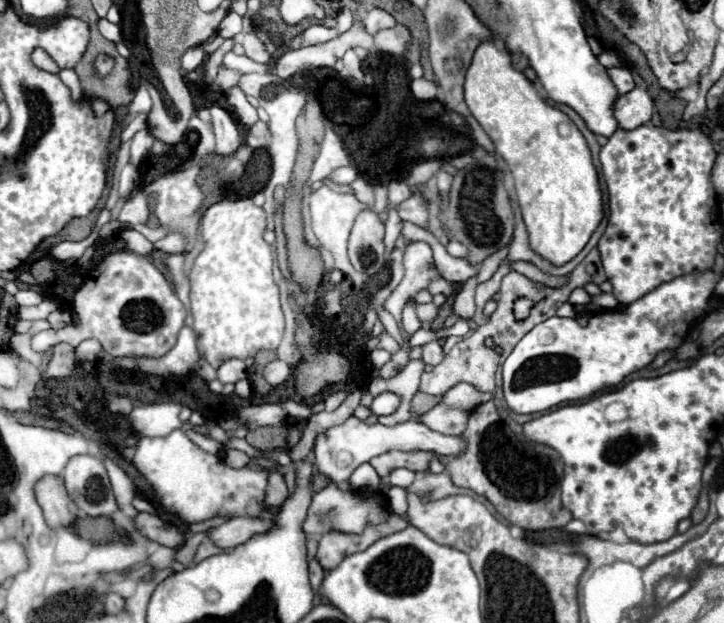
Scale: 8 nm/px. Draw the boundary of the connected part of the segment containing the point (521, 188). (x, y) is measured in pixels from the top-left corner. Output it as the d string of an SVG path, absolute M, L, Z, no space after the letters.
M483 42L475 50L473 62L465 78L465 102L471 114L475 116L475 120L493 140L495 154L507 162L513 174L531 248L557 266L575 258L583 250L583 246L589 242L591 234L595 232L595 228L599 226L603 218L603 200L601 200L597 172L591 162L587 142L583 140L583 134L579 132L579 128L575 128L575 124L571 122L567 114L549 106L537 94L537 90L525 78L525 74L511 66L509 52L497 50L493 42Z

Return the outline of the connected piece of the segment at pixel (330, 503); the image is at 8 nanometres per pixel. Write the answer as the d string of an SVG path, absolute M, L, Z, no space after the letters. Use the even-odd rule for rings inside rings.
M329 484L321 492L313 494L313 502L307 514L307 520L303 524L303 530L309 536L319 536L329 530L339 530L339 532L353 532L361 534L367 524L379 524L385 520L385 508L381 498L371 498L369 494L353 494L347 492L343 484Z

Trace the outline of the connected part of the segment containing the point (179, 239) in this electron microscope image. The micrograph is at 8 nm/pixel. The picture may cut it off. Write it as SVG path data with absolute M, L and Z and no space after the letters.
M167 234L165 238L157 240L157 250L165 250L165 252L183 252L185 250L185 238L183 234Z

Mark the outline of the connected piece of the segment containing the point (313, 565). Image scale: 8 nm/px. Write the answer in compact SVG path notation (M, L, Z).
M311 560L309 562L309 578L311 578L311 586L313 586L315 592L319 590L319 584L323 580L323 576L325 576L325 570L321 568L321 564L317 560Z

